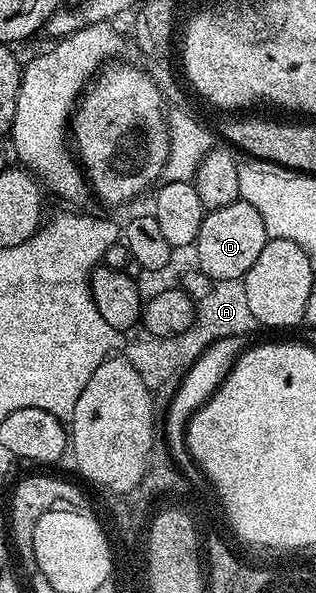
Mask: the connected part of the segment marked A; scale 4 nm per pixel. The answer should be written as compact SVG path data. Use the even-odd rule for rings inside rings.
M225 280L216 282L209 296L197 302L195 308L195 323L185 332L177 336L162 338L153 336L147 330L139 328L128 337L125 342L125 356L141 380L145 380L145 388L149 388L152 397L160 397L163 386L169 382L174 383L192 367L197 359L201 357L217 340L226 338L243 338L250 335L251 312L249 300L245 296L245 288L240 280Z

